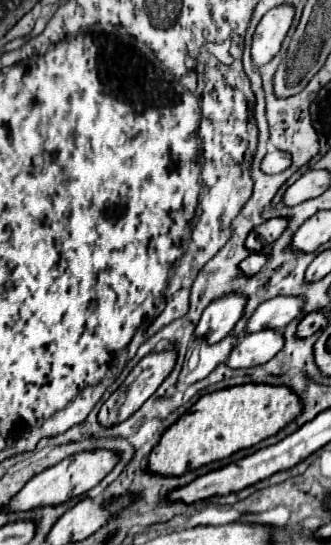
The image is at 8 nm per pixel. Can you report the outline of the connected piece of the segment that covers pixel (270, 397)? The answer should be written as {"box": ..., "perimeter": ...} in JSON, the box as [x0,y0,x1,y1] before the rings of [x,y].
{"box":[148,385,302,477],"perimeter":[[[236,385],[200,397],[192,409],[168,427],[158,445],[150,451],[148,469],[164,477],[180,477],[218,459],[226,459],[240,449],[248,449],[288,425],[302,411],[302,401],[288,387]]]}

